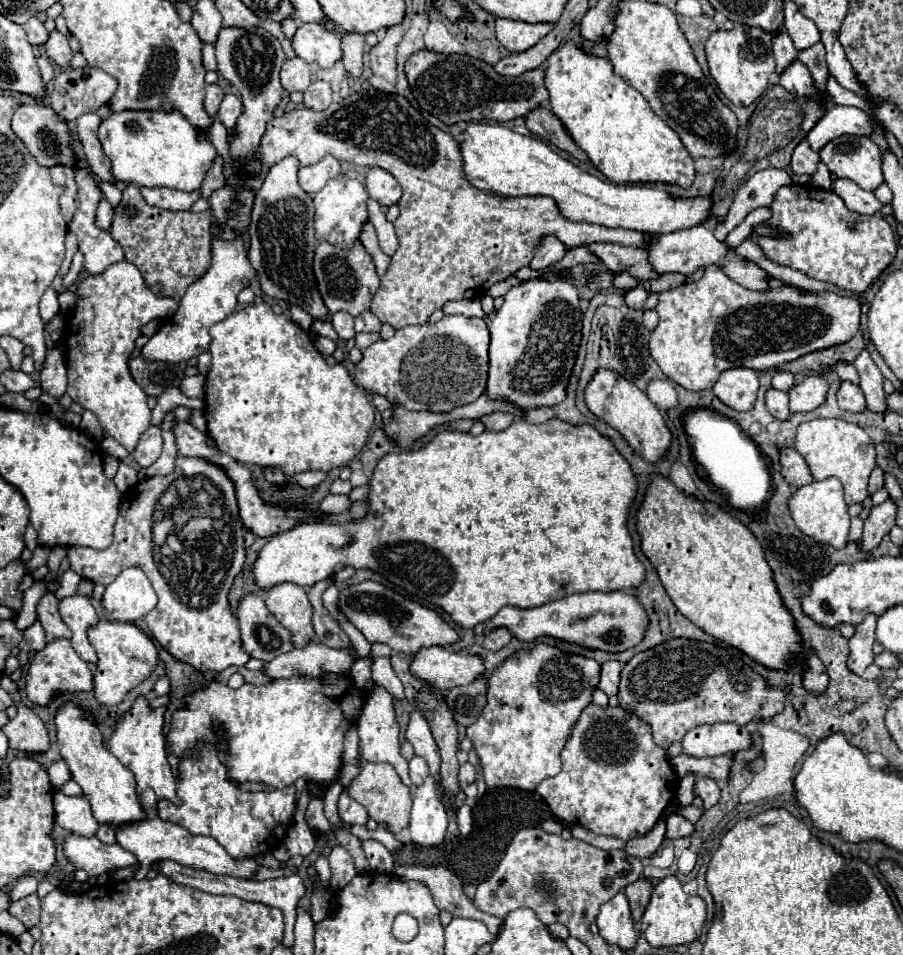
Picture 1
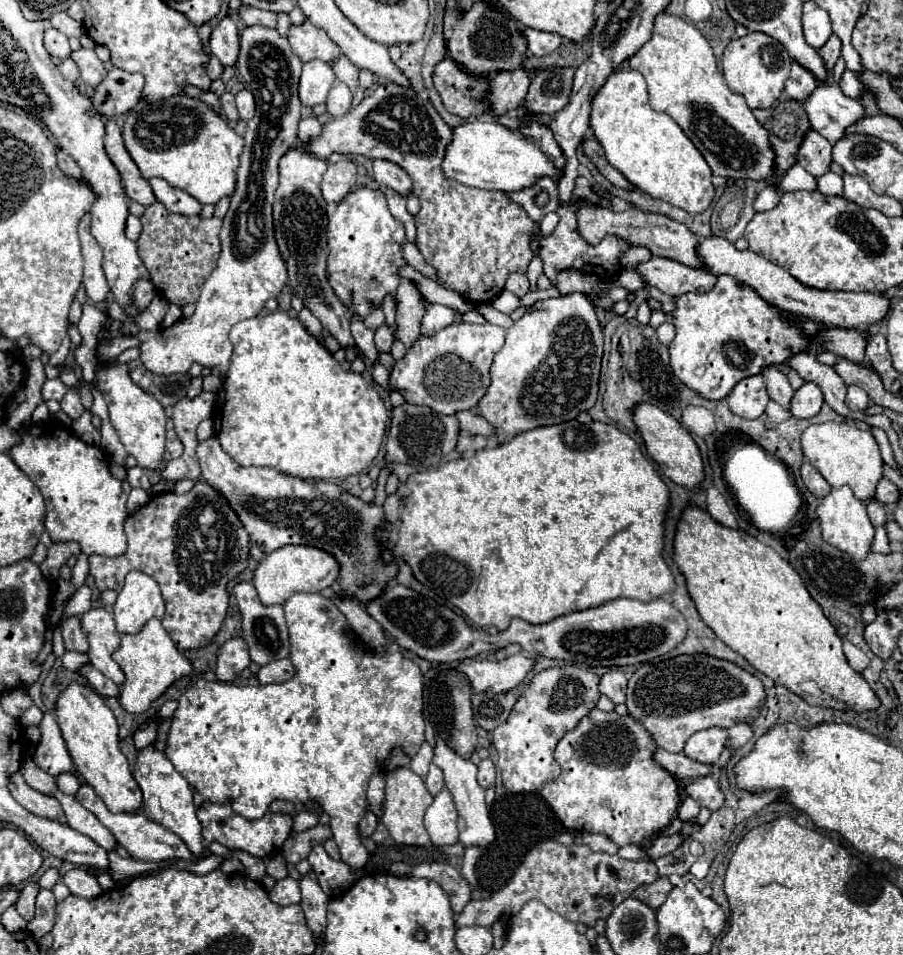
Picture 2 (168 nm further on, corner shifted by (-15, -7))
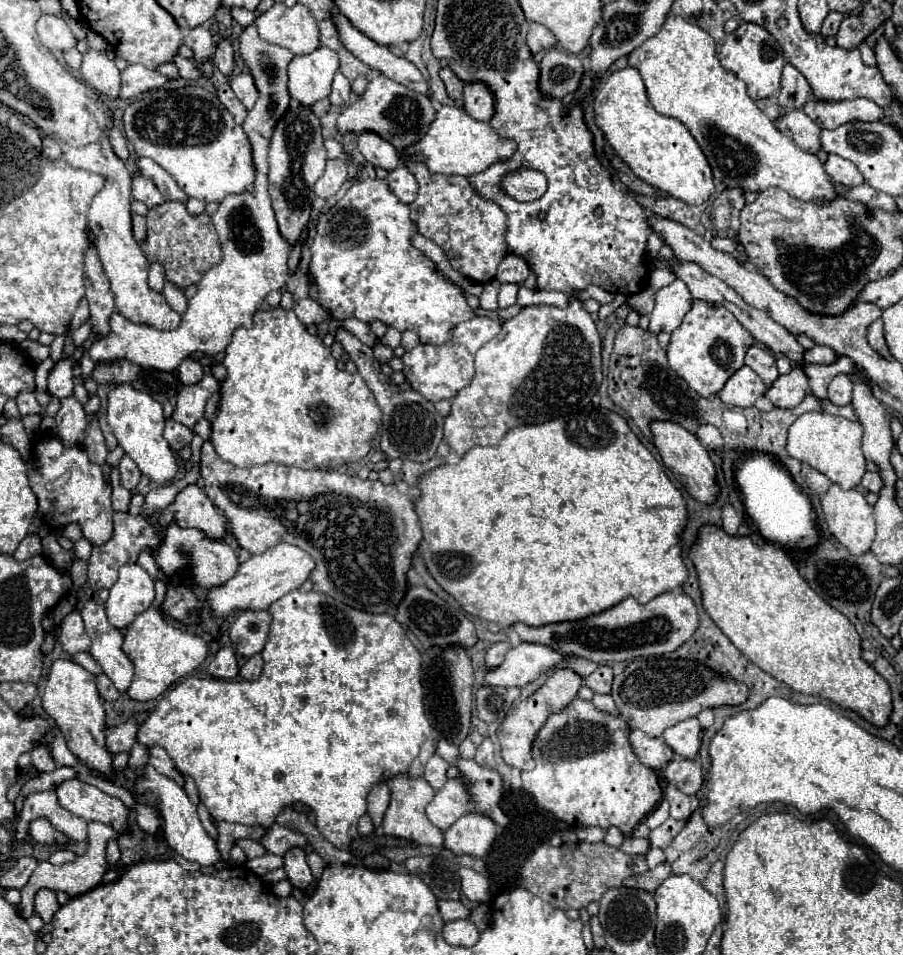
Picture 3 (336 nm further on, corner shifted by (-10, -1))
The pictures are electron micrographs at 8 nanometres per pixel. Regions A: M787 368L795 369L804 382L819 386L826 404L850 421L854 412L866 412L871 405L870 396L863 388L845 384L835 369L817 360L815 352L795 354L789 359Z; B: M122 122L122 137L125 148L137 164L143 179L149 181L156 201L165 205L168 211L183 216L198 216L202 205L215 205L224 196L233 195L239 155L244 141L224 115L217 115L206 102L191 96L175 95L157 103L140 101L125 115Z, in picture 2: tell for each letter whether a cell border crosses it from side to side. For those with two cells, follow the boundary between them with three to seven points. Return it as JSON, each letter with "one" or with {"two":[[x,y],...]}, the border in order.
{"A":{"two":[[848,385],[844,402],[853,412]]},"B":{"two":[[148,180],[151,177],[160,177],[170,185],[186,191],[202,204]]}}

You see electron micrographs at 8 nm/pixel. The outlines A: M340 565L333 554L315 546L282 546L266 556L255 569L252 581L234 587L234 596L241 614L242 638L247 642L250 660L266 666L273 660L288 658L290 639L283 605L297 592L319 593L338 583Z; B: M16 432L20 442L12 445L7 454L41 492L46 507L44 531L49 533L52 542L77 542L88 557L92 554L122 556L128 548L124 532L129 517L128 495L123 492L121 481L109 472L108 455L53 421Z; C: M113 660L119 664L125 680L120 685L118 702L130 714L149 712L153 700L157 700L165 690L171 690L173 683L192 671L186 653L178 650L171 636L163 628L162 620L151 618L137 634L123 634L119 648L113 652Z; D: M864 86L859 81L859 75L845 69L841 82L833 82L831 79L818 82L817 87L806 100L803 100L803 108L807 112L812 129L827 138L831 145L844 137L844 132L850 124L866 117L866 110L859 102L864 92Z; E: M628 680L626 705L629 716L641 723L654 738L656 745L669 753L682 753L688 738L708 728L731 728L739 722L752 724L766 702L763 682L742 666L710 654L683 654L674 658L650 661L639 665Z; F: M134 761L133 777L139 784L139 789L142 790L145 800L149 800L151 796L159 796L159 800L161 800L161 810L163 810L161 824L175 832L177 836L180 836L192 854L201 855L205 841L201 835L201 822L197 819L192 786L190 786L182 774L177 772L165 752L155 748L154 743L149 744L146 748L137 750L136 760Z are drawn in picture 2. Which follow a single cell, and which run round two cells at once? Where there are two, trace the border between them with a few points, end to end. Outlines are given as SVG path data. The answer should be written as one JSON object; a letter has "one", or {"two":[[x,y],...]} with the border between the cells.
{"A":{"two":[[252,581],[251,583],[255,588],[258,598],[263,604],[282,605]]},"B":"one","C":"one","D":{"two":[[838,83],[840,89],[846,95],[858,99]]},"E":"one","F":"one"}

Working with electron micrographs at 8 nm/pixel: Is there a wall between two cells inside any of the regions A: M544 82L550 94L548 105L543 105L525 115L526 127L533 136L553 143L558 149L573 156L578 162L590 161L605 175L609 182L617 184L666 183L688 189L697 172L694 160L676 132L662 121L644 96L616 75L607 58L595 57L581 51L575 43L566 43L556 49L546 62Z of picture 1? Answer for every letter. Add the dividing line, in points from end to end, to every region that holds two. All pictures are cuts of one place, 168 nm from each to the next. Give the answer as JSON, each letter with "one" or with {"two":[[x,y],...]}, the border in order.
{"A":{"two":[[547,106],[557,116],[571,136],[571,139],[586,153],[589,160]]}}

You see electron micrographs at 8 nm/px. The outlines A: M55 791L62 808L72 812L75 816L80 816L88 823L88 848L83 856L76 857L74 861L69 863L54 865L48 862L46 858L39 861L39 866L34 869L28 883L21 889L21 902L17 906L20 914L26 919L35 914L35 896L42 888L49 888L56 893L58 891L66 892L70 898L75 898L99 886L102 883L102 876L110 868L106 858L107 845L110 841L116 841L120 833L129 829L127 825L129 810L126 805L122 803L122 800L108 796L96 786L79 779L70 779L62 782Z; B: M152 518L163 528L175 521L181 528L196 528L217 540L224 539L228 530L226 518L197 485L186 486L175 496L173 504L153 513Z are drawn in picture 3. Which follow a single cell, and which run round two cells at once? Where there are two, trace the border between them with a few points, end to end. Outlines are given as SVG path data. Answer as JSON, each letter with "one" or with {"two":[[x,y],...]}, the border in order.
{"A":{"two":[[88,823],[95,820],[108,823],[119,833]]},"B":"one"}

